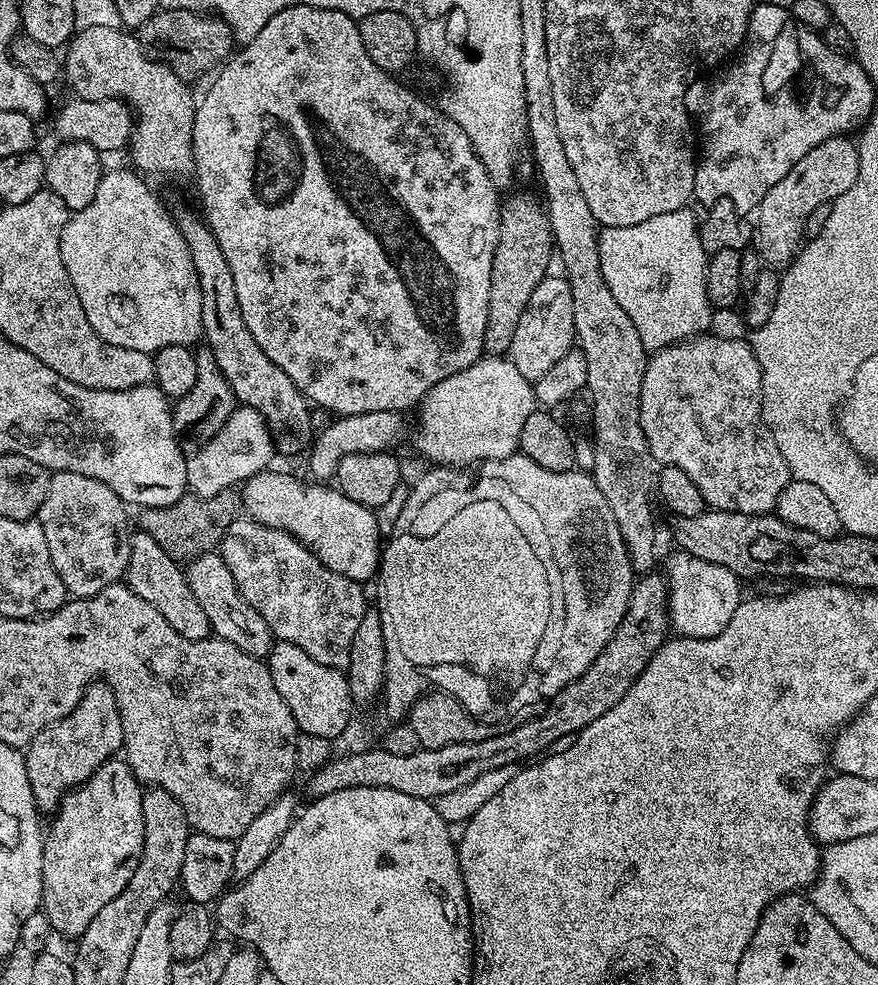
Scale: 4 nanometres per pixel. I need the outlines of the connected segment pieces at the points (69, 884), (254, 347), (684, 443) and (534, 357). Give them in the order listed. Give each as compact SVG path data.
M113 758L107 760L101 768L84 784L72 789L51 817L52 829L47 829L42 854L42 911L50 922L53 933L79 938L94 922L94 914L106 906L106 902L114 902L122 890L126 890L126 882L130 882L130 874L138 866L142 858L144 845L144 823L142 822L142 785L130 770L127 759Z
M188 208L175 209L174 212L178 230L182 238L186 238L190 258L194 258L194 270L198 270L198 286L202 286L203 343L214 354L214 360L230 382L230 390L236 395L237 401L243 407L253 408L262 414L266 426L272 431L275 451L284 456L296 456L300 451L303 453L314 440L312 414L308 410L310 401L300 393L298 386L294 386L294 382L290 382L280 367L274 366L274 362L266 358L262 346L254 342L254 334L250 334L242 318L242 306L238 306L230 262L226 262L226 254L222 254L222 246L218 246L218 238L214 238L209 230L207 220L197 213L196 216Z
M712 335L691 336L688 340L671 344L670 347L662 348L659 352L653 352L649 355L646 374L642 378L642 398L640 399L642 434L646 438L653 461L660 466L669 464L670 466L678 466L678 470L686 470L686 474L693 480L694 486L698 486L698 490L702 490L702 498L709 509L717 512L741 512L755 516L775 513L776 503L782 490L786 490L790 473L786 466L786 458L782 458L782 450L778 450L778 442L774 442L774 434L770 434L762 414L758 358L747 339L731 340L728 336Z
M549 274L534 286L534 294L530 294L526 310L522 310L518 330L514 330L510 358L514 366L518 366L518 374L534 382L550 371L575 344L574 298L570 294L570 286L563 275Z

